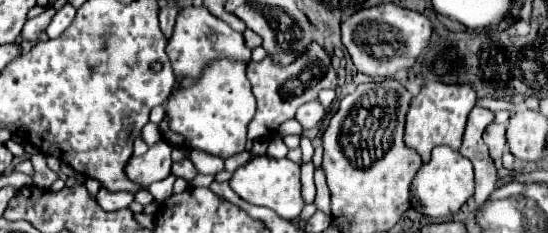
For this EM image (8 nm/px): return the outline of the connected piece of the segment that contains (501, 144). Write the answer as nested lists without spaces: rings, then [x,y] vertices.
[[[493,122],[493,124],[485,130],[483,140],[485,140],[485,144],[489,146],[489,154],[491,154],[491,158],[493,158],[493,160],[501,158],[503,148],[505,148],[505,144],[507,144],[507,142],[505,142],[505,124],[497,124],[497,122]]]

